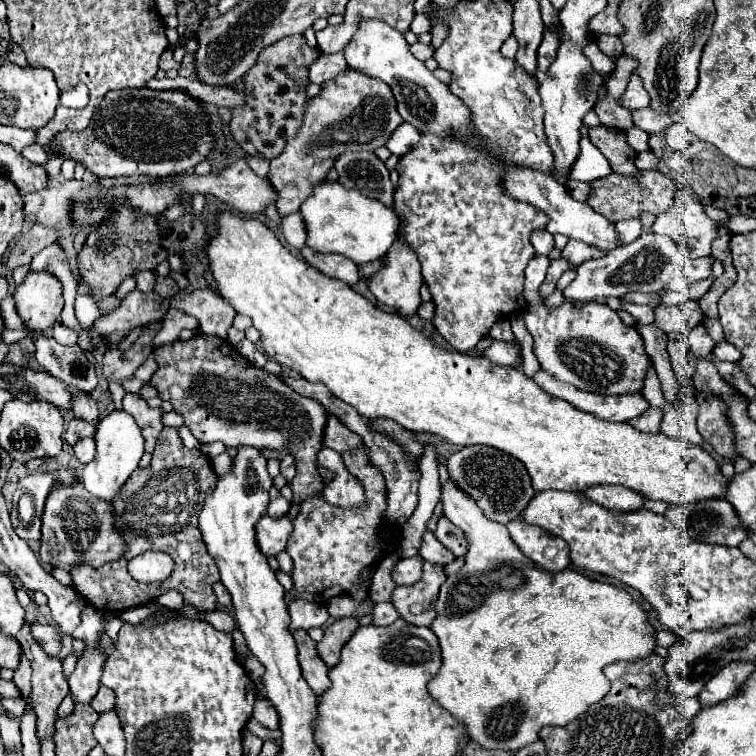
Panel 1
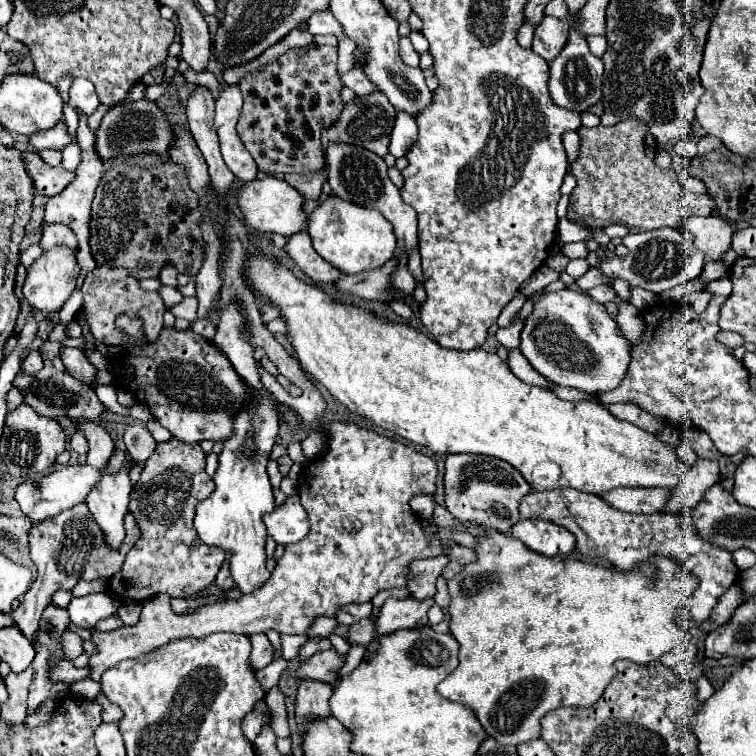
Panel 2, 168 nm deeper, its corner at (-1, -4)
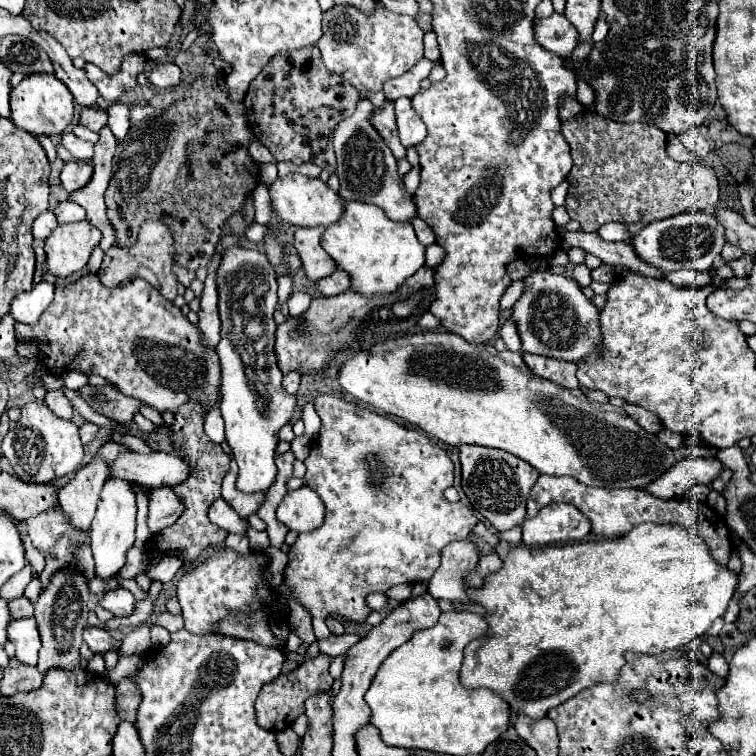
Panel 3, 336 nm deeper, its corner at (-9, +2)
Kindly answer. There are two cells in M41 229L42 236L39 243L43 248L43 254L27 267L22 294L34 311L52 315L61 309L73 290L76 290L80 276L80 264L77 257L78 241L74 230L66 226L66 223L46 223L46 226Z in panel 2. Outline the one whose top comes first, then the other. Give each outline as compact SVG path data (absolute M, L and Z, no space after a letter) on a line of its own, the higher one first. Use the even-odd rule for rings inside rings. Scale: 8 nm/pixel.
M46 223L46 226L41 228L42 236L40 237L40 244L43 251L48 250L55 245L66 244L69 247L78 249L78 241L74 230L66 223Z
M66 244L55 245L43 251L43 254L27 267L27 277L22 287L22 294L34 311L38 310L52 315L61 309L73 290L76 290L80 276L77 255L78 249L75 247L69 247Z

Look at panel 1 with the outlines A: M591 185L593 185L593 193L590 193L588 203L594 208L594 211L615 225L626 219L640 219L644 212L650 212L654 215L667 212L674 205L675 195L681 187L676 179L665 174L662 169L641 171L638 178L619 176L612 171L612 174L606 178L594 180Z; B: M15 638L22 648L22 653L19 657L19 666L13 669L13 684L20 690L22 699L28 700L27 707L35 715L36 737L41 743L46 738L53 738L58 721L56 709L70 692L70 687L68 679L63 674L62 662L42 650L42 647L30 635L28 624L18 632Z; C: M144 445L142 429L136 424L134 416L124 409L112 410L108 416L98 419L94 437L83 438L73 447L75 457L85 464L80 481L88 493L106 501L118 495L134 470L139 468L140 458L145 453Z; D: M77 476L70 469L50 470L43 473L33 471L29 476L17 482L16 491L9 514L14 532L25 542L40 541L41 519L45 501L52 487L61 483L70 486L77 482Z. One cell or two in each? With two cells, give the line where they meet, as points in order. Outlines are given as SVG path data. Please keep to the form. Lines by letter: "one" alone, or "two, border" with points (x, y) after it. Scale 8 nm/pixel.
A: one
B: two, border (22, 652), (29, 662), (31, 670), (28, 699)
C: two, border (93, 437), (95, 454), (85, 465)
D: one

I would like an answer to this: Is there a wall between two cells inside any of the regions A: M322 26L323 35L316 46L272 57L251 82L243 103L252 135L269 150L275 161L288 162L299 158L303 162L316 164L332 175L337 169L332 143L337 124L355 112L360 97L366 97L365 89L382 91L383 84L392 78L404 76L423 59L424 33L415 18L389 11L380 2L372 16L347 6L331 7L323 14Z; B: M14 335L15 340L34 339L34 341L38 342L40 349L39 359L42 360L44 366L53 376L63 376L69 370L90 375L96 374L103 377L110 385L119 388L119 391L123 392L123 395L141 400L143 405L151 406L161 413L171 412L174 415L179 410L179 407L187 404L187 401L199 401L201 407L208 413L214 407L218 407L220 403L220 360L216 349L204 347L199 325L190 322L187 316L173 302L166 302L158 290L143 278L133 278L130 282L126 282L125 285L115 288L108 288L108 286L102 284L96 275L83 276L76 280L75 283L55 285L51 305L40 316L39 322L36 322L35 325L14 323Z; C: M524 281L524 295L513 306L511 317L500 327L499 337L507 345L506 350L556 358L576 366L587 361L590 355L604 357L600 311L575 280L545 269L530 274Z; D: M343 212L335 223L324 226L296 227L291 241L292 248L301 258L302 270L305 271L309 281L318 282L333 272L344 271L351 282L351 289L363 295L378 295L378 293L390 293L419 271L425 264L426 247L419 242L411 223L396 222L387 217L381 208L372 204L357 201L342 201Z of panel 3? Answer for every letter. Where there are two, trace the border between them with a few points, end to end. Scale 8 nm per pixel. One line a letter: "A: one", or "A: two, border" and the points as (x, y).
A: two, border (316, 45), (323, 64), (329, 70), (341, 75), (361, 95)
B: one
C: two, border (511, 316), (517, 328), (522, 352)
D: two, border (325, 227), (321, 234), (320, 245), (338, 268)

